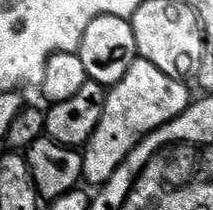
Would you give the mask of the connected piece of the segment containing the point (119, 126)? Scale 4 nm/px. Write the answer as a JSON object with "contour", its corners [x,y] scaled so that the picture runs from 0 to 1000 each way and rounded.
{"contour":[[[667,281],[634,290],[624,319],[587,338],[587,376],[507,419],[493,548],[474,548],[474,586],[455,586],[437,662],[418,662],[385,714],[390,862],[413,886],[479,890],[704,633],[845,557],[906,490],[878,405],[873,381],[775,357],[775,338],[737,338],[718,300]]]}

